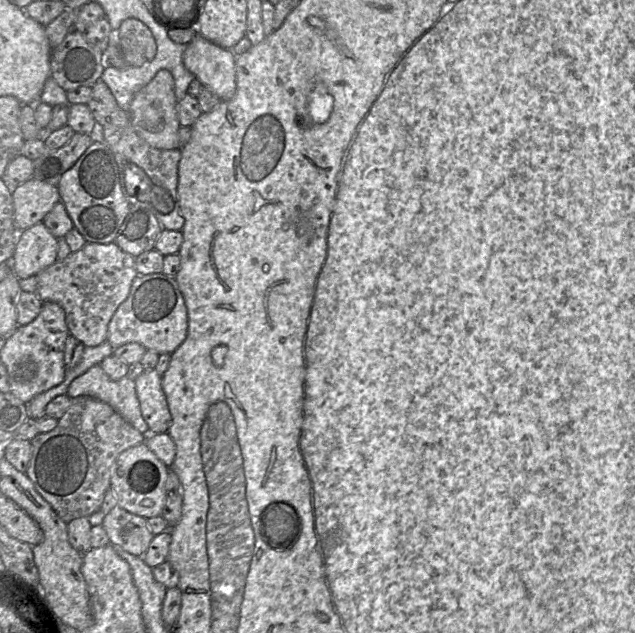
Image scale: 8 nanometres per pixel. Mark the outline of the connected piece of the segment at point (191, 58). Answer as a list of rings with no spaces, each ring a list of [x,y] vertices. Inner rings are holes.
[[[196,33],[183,53],[183,64],[204,88],[218,97],[219,101],[228,101],[235,95],[235,55],[232,50],[221,48]]]

